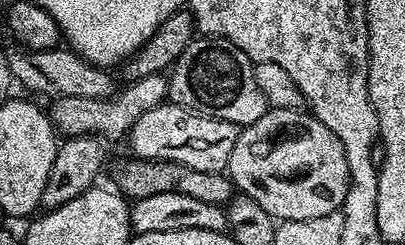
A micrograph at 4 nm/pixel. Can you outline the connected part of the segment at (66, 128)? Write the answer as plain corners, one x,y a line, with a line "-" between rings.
162,73
147,74
147,78
139,78
128,85
129,89
116,98
96,100
95,98
71,98
62,96
51,108
51,119
54,128
62,137
87,136
96,134
106,141
112,142
120,138
128,137
129,132
155,106
166,103
169,94
168,79

